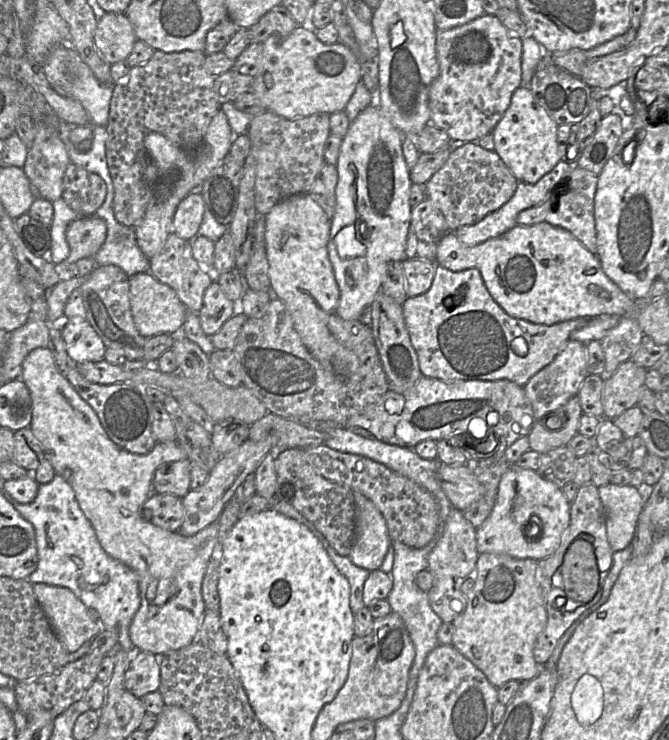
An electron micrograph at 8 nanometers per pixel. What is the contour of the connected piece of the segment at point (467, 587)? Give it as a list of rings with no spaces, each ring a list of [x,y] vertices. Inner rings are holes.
[[[480,554],[475,572],[463,583],[462,591],[467,606],[452,622],[452,645],[481,670],[496,688],[511,680],[522,683],[535,678],[541,667],[534,659],[533,649],[538,636],[546,627],[548,618],[540,584],[539,561],[516,559],[504,554]]]

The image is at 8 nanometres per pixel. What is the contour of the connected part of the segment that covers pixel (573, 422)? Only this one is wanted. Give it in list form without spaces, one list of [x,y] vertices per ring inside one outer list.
[[[576,395],[564,406],[536,420],[528,435],[530,450],[543,454],[566,446],[579,433],[582,415],[580,398]]]

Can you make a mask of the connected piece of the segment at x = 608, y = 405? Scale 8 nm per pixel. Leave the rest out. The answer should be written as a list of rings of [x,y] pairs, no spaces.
[[[632,360],[623,362],[610,377],[604,377],[604,417],[615,419],[626,410],[637,406],[645,385],[647,369]]]

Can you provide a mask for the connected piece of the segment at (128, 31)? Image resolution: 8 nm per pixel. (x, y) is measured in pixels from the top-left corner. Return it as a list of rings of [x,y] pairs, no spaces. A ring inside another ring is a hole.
[[[100,13],[95,31],[95,45],[109,64],[125,61],[136,40],[125,13]]]

